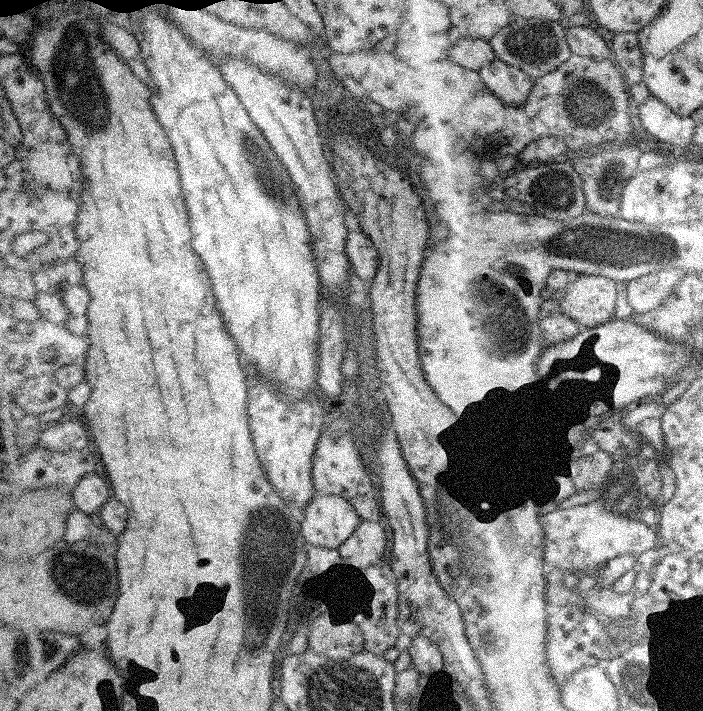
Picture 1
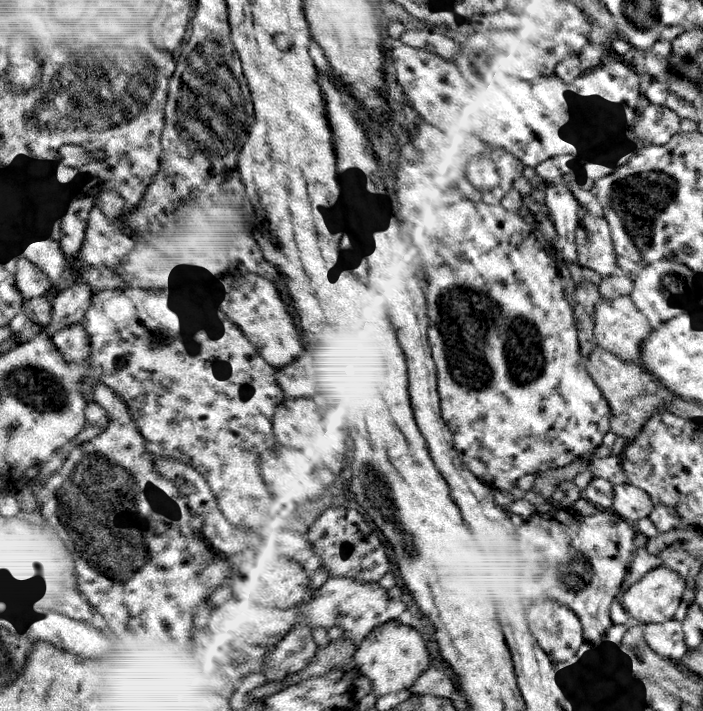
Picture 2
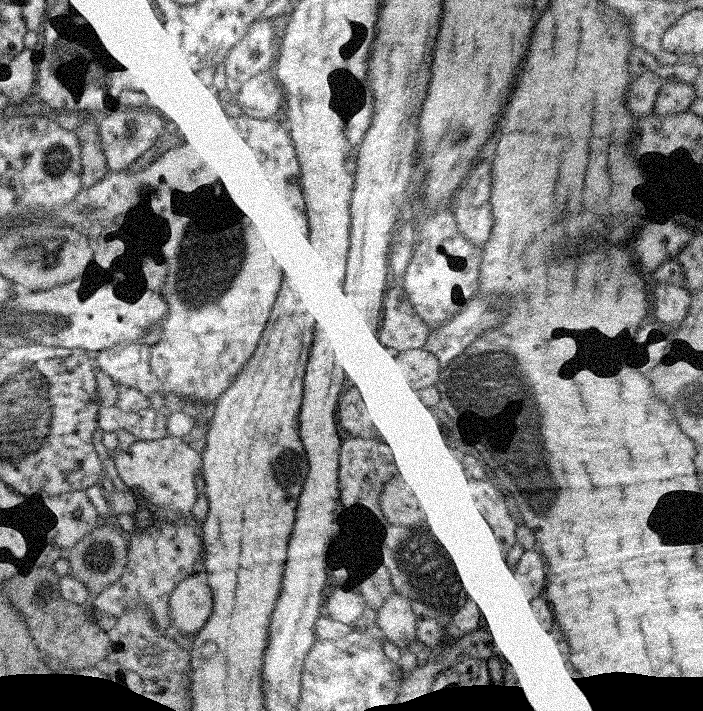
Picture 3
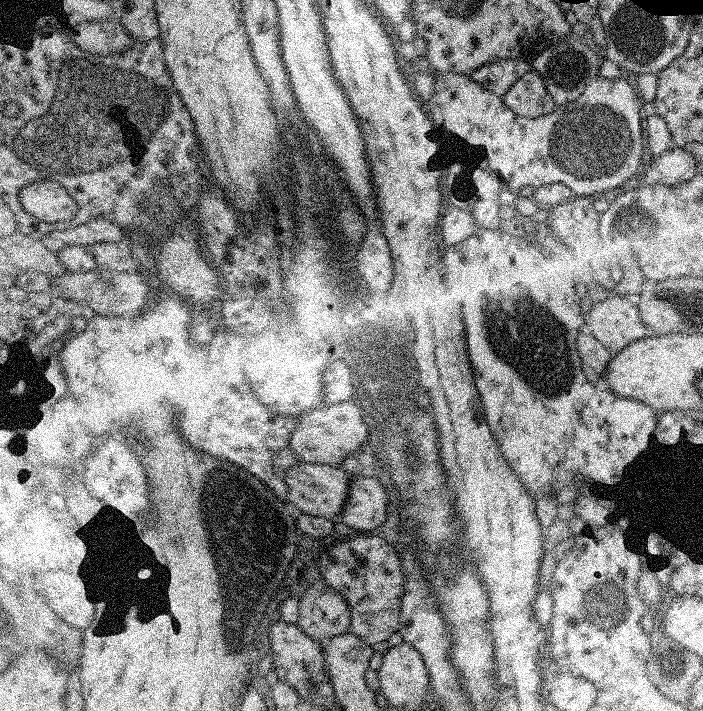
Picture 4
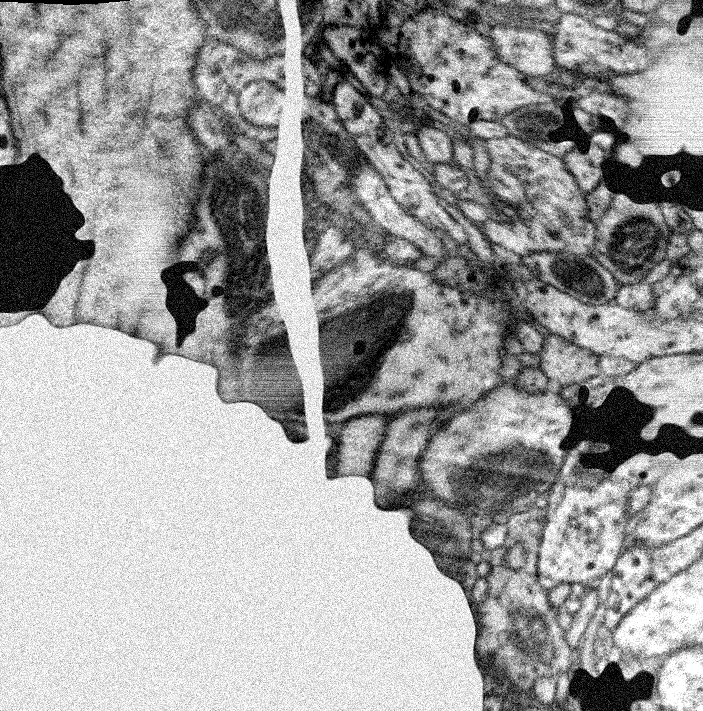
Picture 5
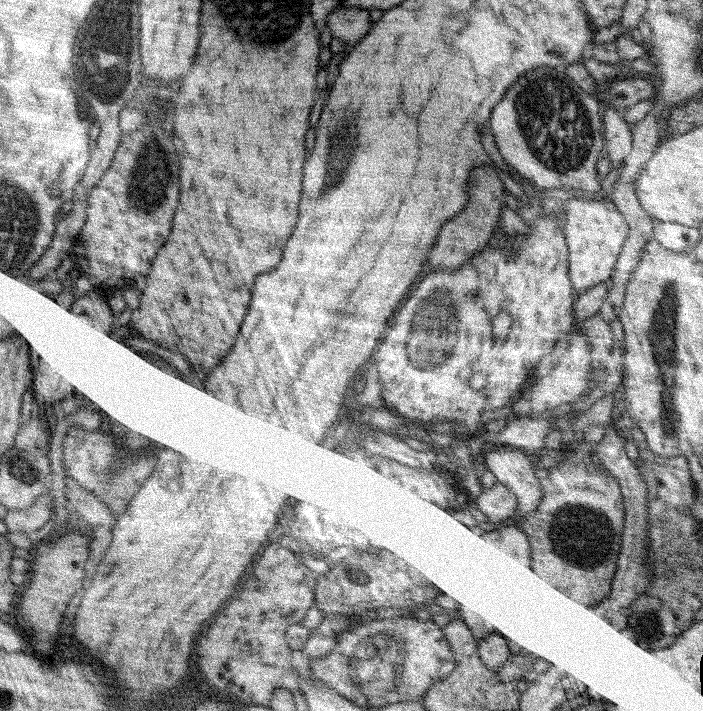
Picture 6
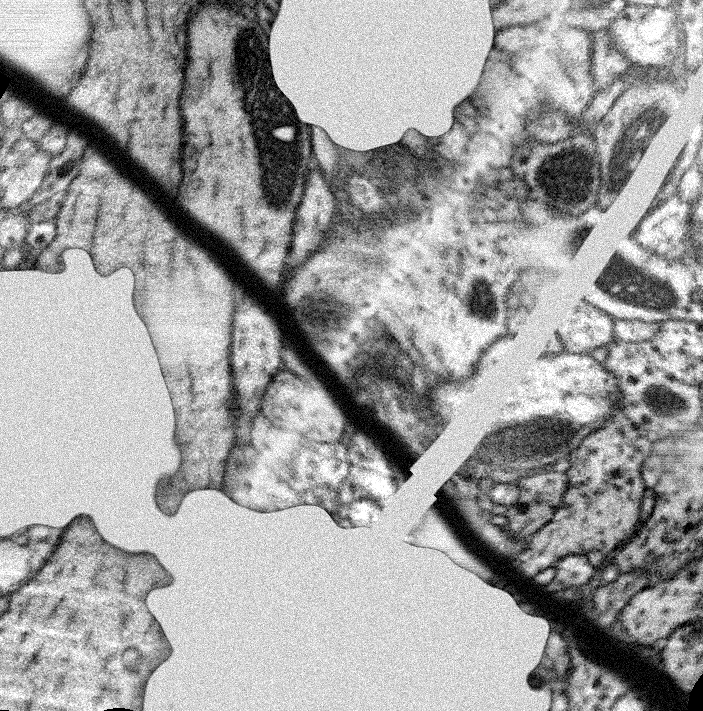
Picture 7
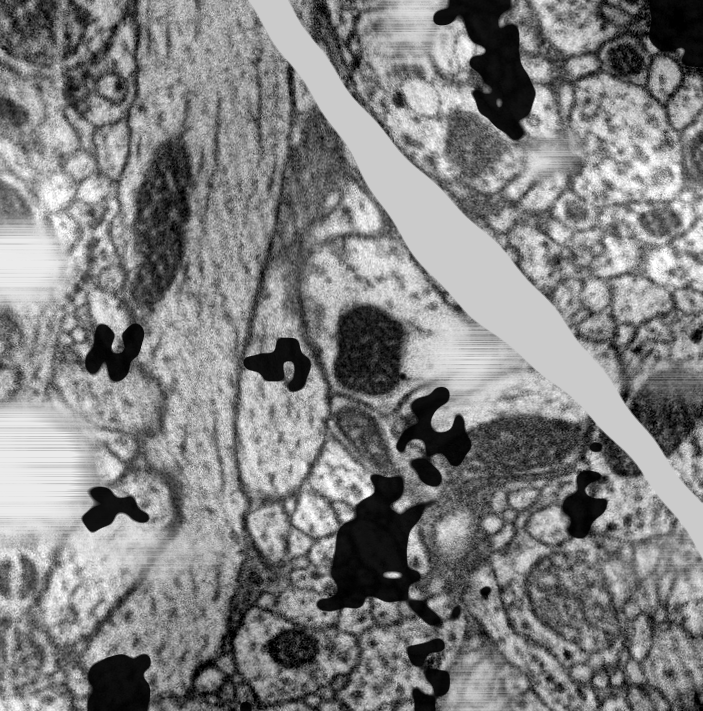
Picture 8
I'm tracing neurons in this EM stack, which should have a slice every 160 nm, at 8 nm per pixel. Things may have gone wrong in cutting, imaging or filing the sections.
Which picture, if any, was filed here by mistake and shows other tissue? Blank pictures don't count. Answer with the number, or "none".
6

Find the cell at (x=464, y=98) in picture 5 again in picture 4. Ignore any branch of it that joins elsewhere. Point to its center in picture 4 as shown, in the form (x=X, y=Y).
(x=475, y=10)

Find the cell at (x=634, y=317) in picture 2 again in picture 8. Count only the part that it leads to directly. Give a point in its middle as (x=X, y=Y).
(x=637, y=300)

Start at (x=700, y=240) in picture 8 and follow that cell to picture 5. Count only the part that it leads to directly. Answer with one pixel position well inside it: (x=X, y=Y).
(x=638, y=297)

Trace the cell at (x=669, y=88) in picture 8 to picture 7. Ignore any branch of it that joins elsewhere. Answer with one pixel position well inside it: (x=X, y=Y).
(x=610, y=65)

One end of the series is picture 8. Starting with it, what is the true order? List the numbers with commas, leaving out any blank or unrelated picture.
8, 5, 7, 1, 3, 4, 2

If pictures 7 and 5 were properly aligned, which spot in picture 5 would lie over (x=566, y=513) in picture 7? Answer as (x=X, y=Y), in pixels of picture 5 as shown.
(x=552, y=550)

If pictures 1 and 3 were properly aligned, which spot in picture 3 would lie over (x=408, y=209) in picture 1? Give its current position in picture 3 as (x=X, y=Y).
(x=295, y=82)

